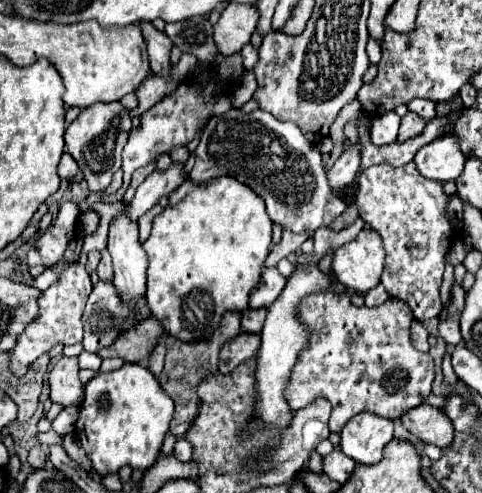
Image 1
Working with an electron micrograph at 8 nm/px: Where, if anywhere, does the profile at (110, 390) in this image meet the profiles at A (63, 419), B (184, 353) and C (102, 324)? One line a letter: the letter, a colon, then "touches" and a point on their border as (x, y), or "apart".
A: touches (77, 418)
B: touches (170, 398)
C: apart

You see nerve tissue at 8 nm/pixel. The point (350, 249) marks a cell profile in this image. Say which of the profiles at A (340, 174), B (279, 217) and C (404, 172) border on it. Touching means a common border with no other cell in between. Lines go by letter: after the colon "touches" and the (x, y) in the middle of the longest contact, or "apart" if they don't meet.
A: apart
B: apart
C: touches (383, 249)

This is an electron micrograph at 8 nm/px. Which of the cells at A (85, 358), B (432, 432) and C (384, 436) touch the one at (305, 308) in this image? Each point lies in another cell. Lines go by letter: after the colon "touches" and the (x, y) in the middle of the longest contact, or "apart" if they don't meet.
A: apart
B: touches (411, 408)
C: touches (371, 413)

